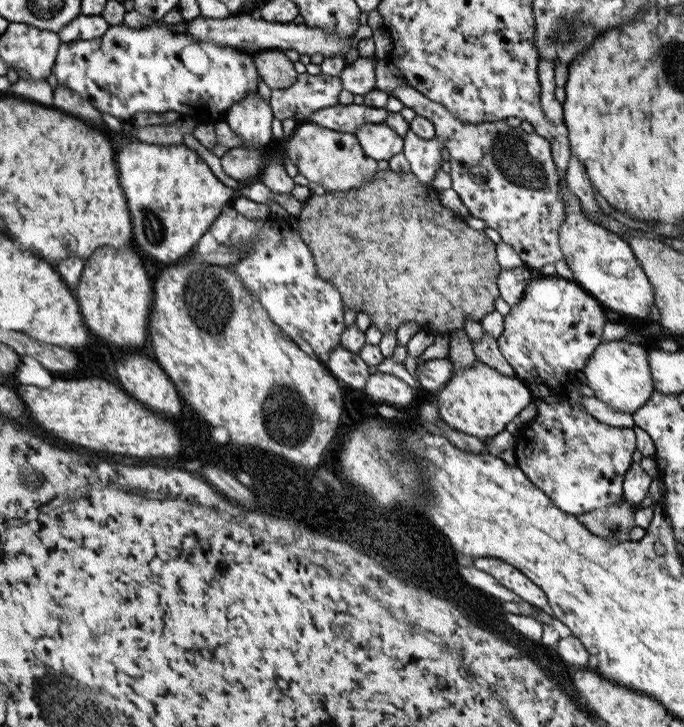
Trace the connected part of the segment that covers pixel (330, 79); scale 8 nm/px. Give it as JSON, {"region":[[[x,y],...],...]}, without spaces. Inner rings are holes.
{"region":[[[324,73],[297,74],[296,82],[285,89],[271,89],[270,106],[278,120],[293,118],[304,122],[314,112],[338,106],[343,84],[340,77]]]}

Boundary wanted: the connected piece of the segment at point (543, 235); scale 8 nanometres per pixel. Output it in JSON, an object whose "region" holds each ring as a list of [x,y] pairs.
{"region":[[[410,85],[396,87],[388,92],[403,102],[406,108],[412,108],[418,116],[433,122],[436,140],[440,146],[446,147],[450,154],[450,176],[452,189],[456,190],[469,214],[482,220],[485,226],[500,233],[502,242],[510,244],[516,250],[526,267],[541,269],[545,264],[554,264],[556,260],[565,260],[559,247],[559,228],[564,222],[563,198],[558,189],[558,173],[552,158],[552,143],[539,134],[525,132],[521,127],[510,127],[505,120],[498,122],[480,122],[470,124],[458,120],[439,102],[432,102]]]}

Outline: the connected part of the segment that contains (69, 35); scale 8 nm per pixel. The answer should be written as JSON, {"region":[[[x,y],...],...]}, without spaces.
{"region":[[[81,14],[64,26],[58,32],[58,36],[62,43],[92,40],[102,36],[110,25],[101,15],[86,16]]]}

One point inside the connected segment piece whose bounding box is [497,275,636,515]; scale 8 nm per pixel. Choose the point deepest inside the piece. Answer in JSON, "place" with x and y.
{"place":[579,463]}

